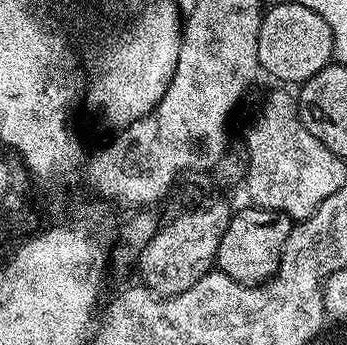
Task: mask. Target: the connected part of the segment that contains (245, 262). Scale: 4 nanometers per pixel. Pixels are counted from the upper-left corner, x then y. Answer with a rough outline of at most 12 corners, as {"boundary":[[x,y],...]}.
{"boundary":[[239,208],[217,271],[241,284],[278,275],[290,217]]}

